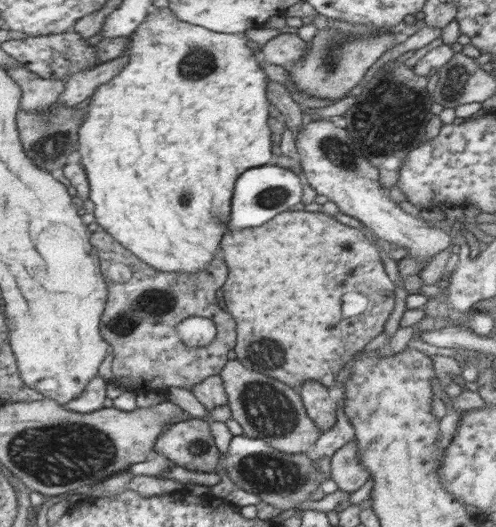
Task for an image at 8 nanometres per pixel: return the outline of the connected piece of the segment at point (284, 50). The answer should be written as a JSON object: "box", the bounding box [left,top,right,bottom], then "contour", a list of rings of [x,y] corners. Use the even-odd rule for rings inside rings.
{"box":[261,33,306,67],"contour":[[[281,33],[270,39],[261,49],[266,63],[287,67],[304,54],[306,43],[298,33]]]}

